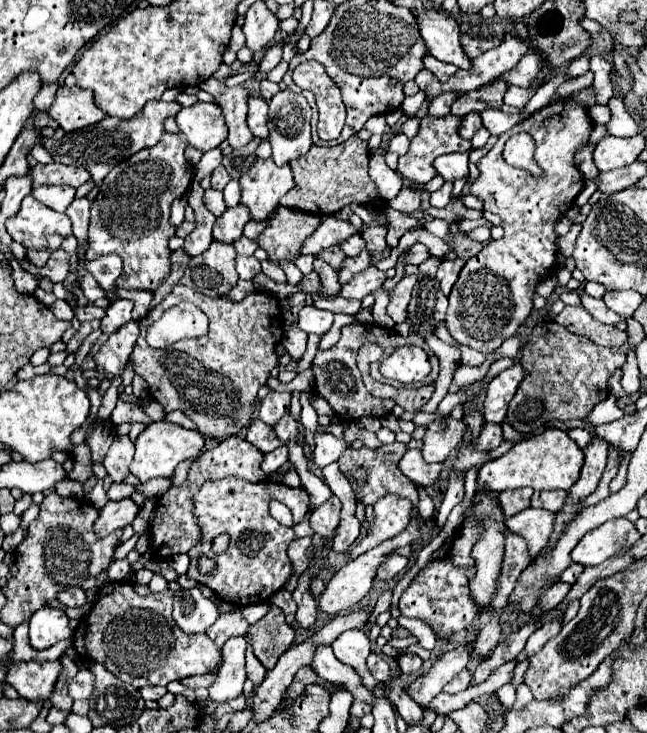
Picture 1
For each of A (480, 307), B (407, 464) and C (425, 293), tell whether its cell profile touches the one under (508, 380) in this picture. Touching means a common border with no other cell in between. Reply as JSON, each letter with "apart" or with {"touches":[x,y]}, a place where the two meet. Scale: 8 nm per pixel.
{"A":"apart","B":"apart","C":"apart"}

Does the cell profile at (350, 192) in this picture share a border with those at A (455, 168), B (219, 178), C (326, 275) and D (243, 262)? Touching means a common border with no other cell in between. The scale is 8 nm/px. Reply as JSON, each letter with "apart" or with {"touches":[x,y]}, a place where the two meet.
{"A":"apart","B":"apart","C":"apart","D":"apart"}

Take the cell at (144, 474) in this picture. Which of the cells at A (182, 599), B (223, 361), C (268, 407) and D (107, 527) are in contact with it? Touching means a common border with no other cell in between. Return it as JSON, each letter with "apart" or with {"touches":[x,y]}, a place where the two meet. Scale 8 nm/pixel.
{"A":"apart","B":{"touches":[200,433]},"C":"apart","D":"apart"}

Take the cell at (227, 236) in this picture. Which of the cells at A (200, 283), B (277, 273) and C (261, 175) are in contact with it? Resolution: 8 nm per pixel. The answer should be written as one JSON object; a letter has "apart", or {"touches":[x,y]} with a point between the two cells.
{"A":{"touches":[222,242]},"B":"apart","C":{"touches":[246,208]}}

